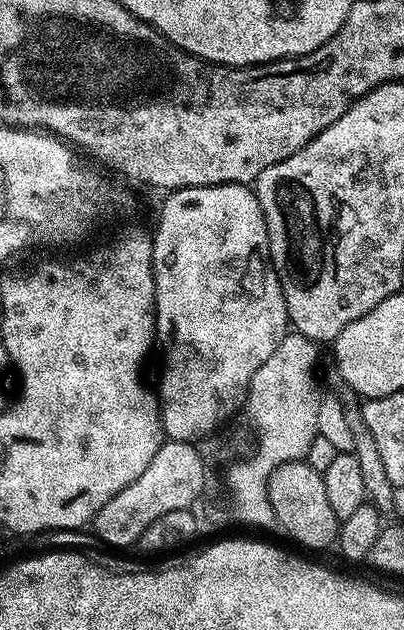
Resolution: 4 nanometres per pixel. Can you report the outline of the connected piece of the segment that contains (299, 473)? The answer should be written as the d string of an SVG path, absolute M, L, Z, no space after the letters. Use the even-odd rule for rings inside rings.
M305 459L284 462L266 484L270 505L274 511L277 527L282 527L292 539L306 548L326 548L338 538L340 521L332 514L332 506L328 503L328 494L324 491L324 478L321 472L312 470Z

